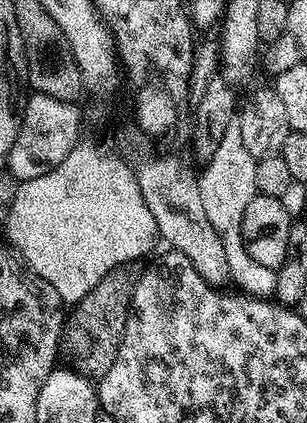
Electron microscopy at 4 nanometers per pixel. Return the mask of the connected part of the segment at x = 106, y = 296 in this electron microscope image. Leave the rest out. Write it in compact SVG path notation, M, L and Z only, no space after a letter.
M136 262L118 266L110 270L110 274L106 274L106 278L102 278L102 282L98 282L98 286L86 294L86 298L71 305L64 322L64 335L60 337L62 360L71 371L99 382L106 370L114 366L118 346L126 330L126 318L132 311L132 295L138 286L141 271L141 265Z

